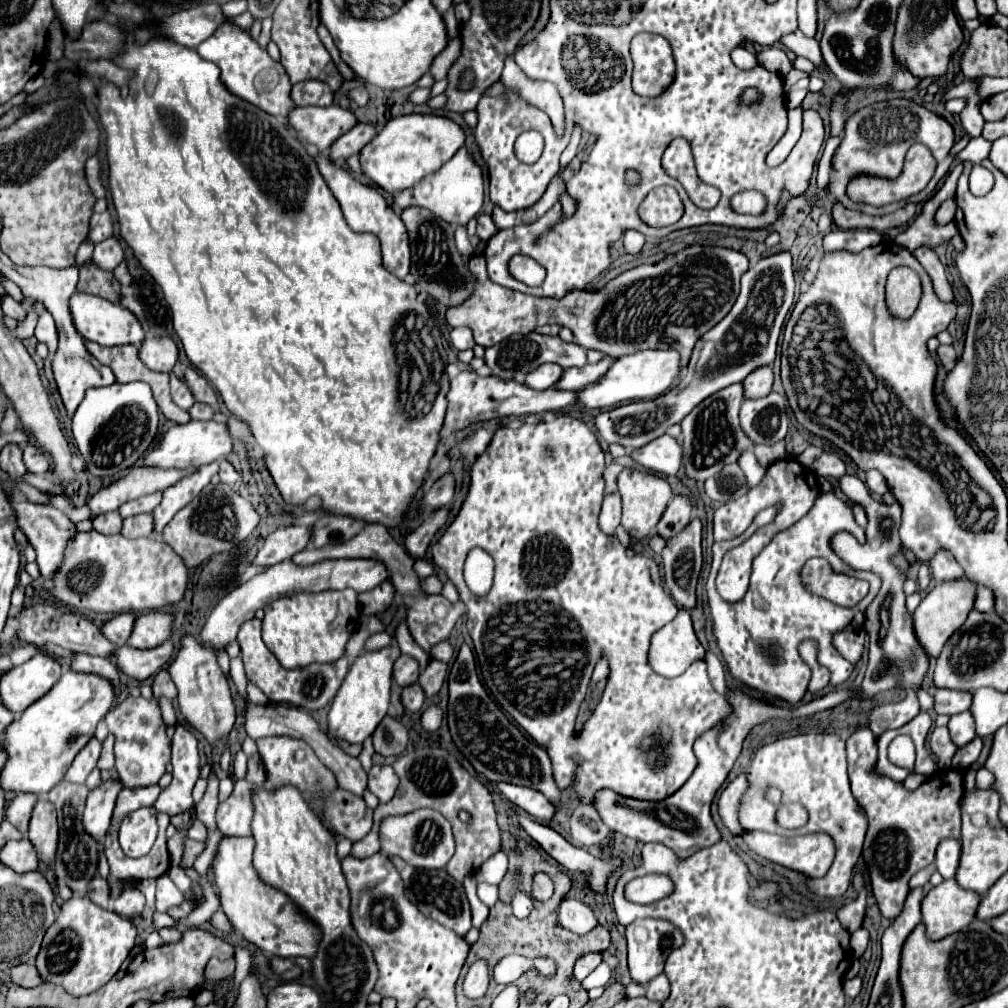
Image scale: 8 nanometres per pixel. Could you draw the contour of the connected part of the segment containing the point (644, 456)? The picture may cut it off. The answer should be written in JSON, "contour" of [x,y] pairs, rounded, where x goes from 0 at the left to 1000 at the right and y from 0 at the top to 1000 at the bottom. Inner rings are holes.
{"contour":[[[659,431],[643,438],[641,442],[629,446],[627,454],[639,466],[659,470],[659,472],[671,472],[673,466],[677,464],[679,444],[671,435]]]}

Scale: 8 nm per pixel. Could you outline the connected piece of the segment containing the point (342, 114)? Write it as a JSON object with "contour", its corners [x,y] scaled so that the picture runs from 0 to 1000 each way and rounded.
{"contour":[[[302,105],[292,107],[286,119],[288,127],[302,143],[312,143],[317,151],[325,151],[327,145],[355,123],[349,109],[329,105]]]}

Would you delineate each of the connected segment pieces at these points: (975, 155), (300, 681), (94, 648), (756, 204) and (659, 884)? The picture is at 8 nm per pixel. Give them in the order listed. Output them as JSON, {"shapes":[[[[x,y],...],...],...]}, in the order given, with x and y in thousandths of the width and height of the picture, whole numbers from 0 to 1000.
{"shapes":[[[[970,135],[970,137],[964,137],[954,151],[950,151],[950,157],[954,161],[956,159],[962,159],[966,163],[972,163],[972,159],[980,157],[980,151],[982,151],[982,141],[978,137]]],[[[256,613],[246,615],[238,623],[236,639],[240,645],[240,657],[242,657],[246,677],[250,677],[254,683],[258,683],[266,690],[268,696],[288,698],[294,702],[302,702],[306,706],[319,704],[321,700],[325,700],[325,696],[329,694],[329,690],[333,690],[333,687],[347,663],[345,653],[337,653],[337,655],[333,655],[333,659],[308,659],[306,663],[294,663],[290,667],[286,667],[284,663],[278,663],[278,657],[270,651],[270,647],[264,643],[264,639],[260,635],[260,615],[256,615]]],[[[32,599],[18,609],[18,615],[20,615],[18,631],[24,637],[36,639],[36,641],[44,641],[44,639],[52,637],[52,639],[58,639],[69,647],[85,647],[85,649],[103,651],[103,653],[111,653],[111,649],[115,645],[115,641],[101,629],[99,621],[95,621],[91,615],[87,615],[79,609],[62,607],[50,599]]],[[[736,190],[726,196],[726,206],[734,212],[754,212],[760,204],[760,196],[752,190]]],[[[643,867],[627,873],[621,881],[621,887],[623,887],[623,893],[629,893],[629,895],[649,895],[664,889],[668,881],[668,876],[663,869]]]]}

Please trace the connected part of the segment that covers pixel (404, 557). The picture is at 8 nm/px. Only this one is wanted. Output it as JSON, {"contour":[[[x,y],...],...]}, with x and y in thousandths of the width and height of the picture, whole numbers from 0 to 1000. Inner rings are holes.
{"contour":[[[363,520],[363,524],[355,532],[351,532],[347,538],[341,538],[341,540],[325,540],[321,544],[306,542],[300,548],[292,550],[290,558],[296,560],[296,562],[308,562],[308,560],[319,558],[321,554],[365,554],[365,552],[367,554],[375,554],[375,556],[379,556],[385,562],[385,565],[389,569],[391,583],[399,591],[399,597],[403,601],[403,619],[405,619],[405,625],[407,625],[409,633],[413,635],[413,639],[421,647],[427,647],[429,641],[444,635],[452,615],[460,609],[460,599],[458,597],[448,599],[437,589],[435,591],[427,591],[427,589],[419,587],[417,573],[413,571],[413,567],[409,563],[411,562],[411,554],[405,552],[405,548],[389,536],[389,532],[385,530],[383,522],[379,522],[379,520]],[[431,611],[433,611],[433,617],[431,617]]]}

